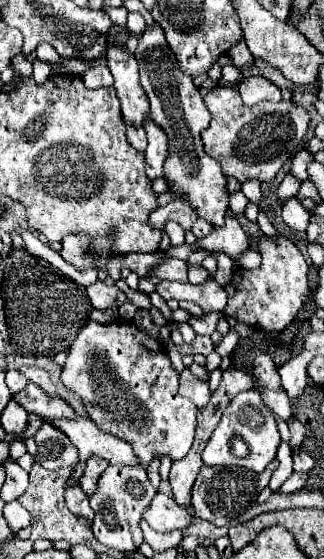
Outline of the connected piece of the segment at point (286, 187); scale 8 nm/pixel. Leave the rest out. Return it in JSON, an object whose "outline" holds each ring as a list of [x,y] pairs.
{"outline":[[[288,174],[288,176],[280,182],[278,192],[276,192],[276,196],[280,198],[280,204],[284,204],[288,198],[292,198],[292,196],[298,192],[298,188],[300,188],[300,182],[298,182],[294,176]]]}

